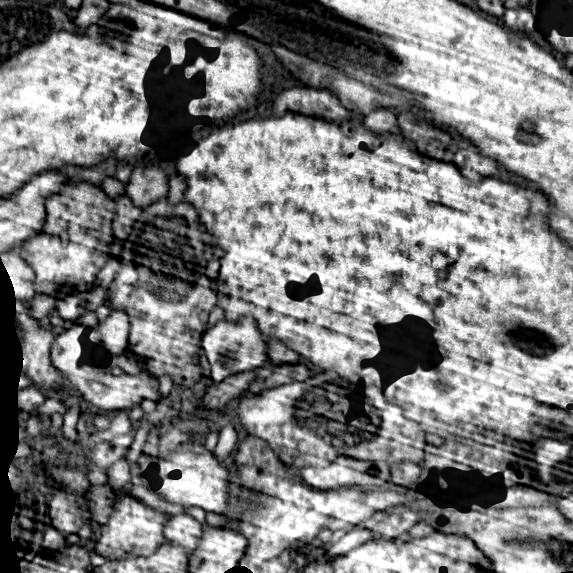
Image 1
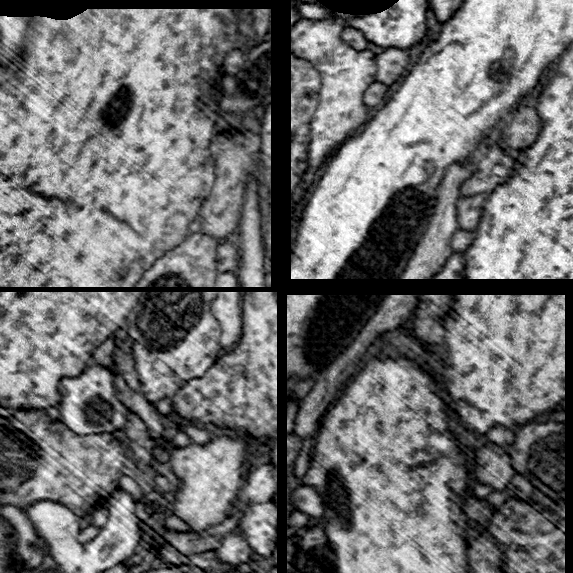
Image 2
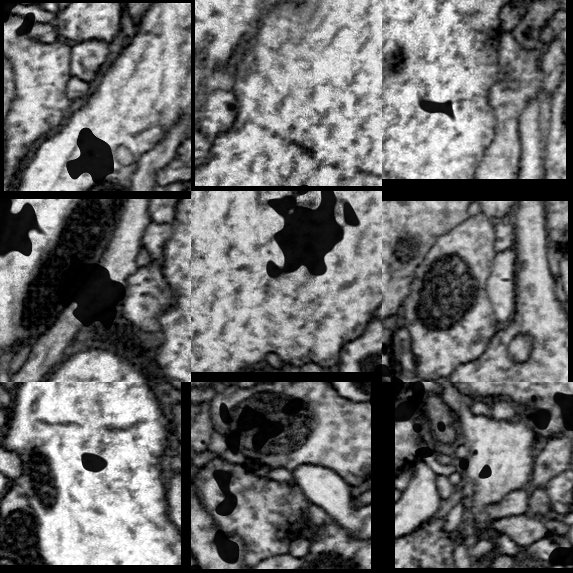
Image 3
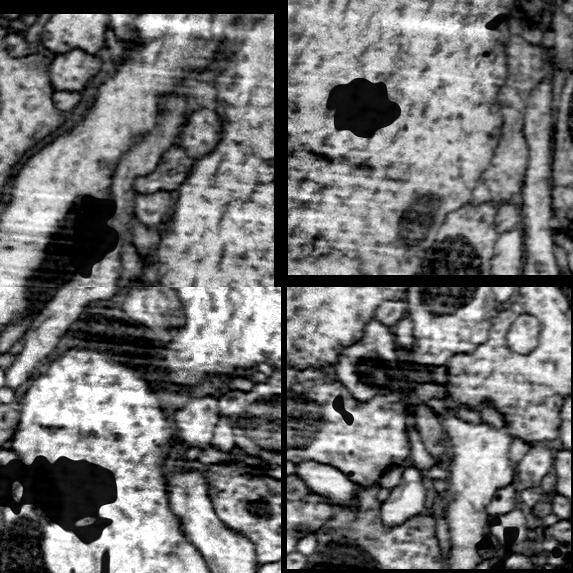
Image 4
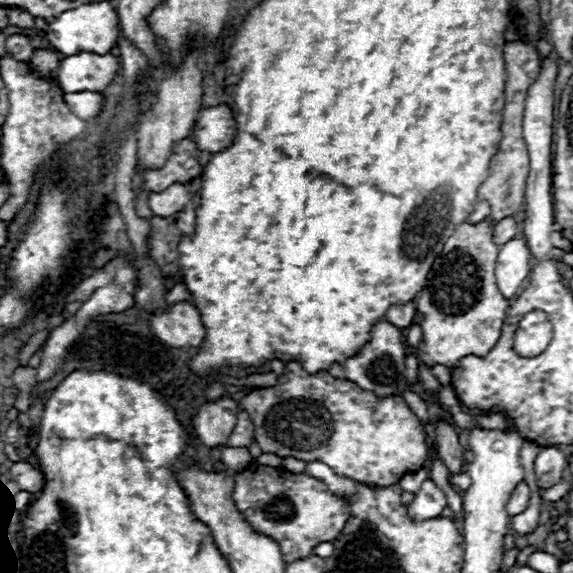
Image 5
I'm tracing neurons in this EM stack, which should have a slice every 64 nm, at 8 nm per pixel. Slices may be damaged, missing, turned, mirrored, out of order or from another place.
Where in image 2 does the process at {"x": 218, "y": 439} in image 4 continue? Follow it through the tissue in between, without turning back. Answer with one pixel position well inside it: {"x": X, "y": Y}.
{"x": 520, "y": 489}

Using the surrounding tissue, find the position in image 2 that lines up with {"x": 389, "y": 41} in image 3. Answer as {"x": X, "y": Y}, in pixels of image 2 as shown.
{"x": 111, "y": 85}

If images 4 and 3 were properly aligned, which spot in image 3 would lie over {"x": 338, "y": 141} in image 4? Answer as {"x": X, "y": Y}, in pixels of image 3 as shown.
{"x": 341, "y": 148}

